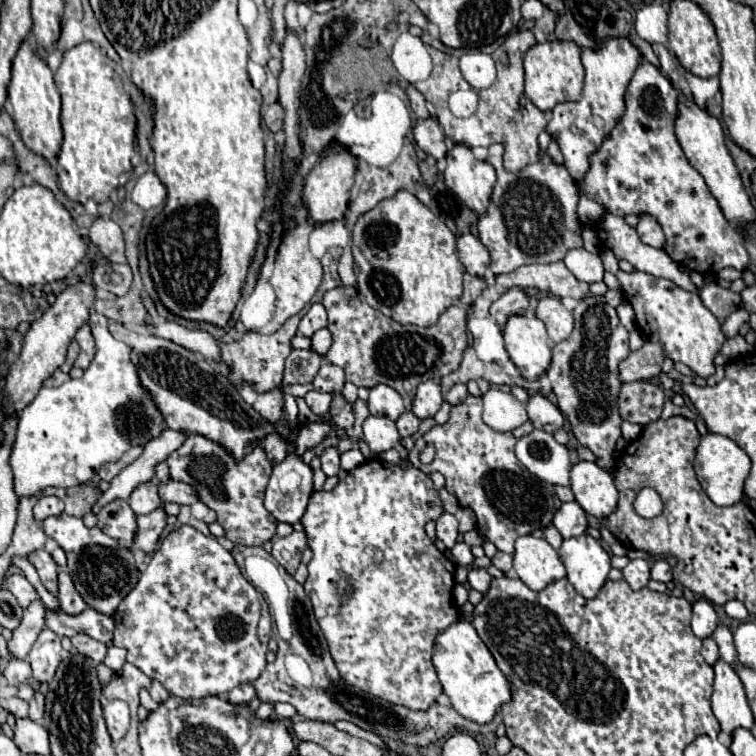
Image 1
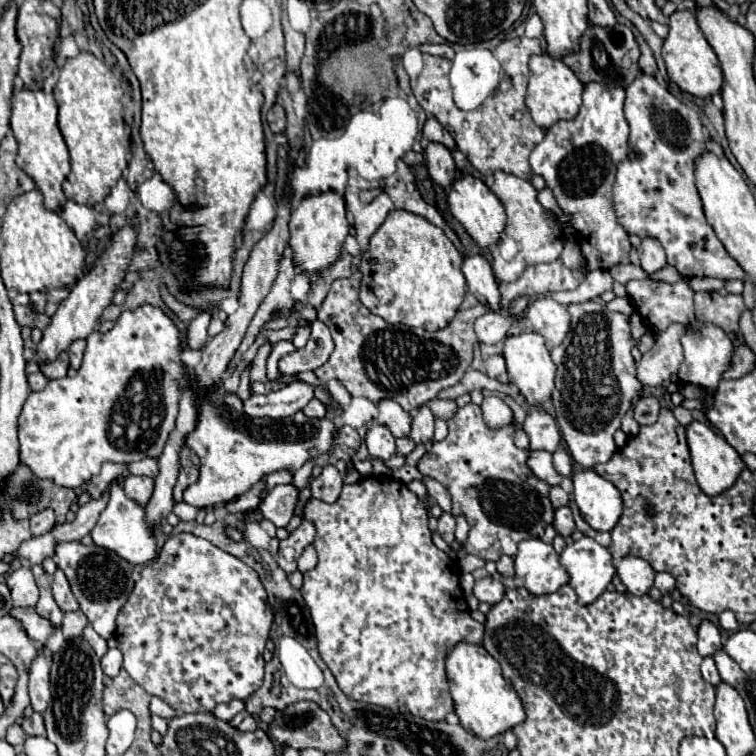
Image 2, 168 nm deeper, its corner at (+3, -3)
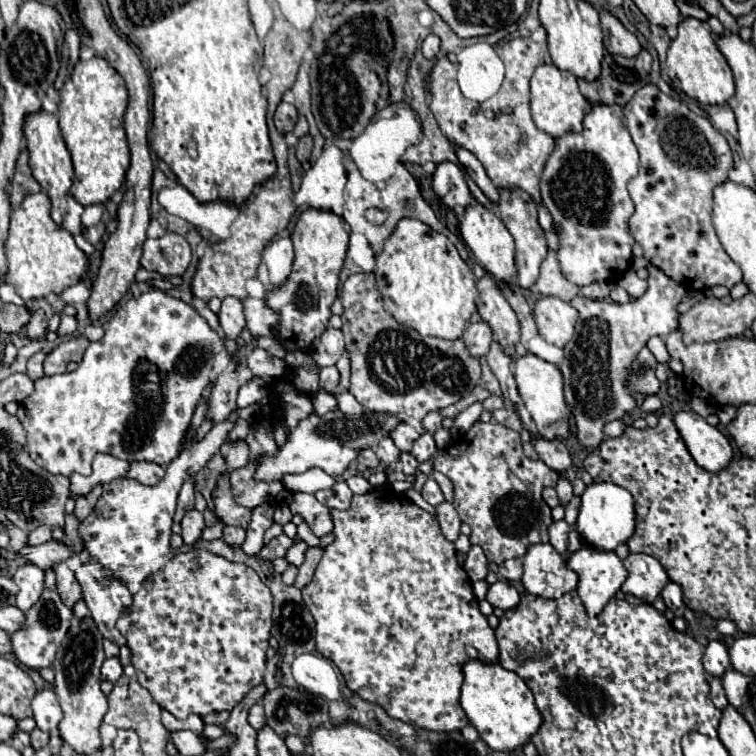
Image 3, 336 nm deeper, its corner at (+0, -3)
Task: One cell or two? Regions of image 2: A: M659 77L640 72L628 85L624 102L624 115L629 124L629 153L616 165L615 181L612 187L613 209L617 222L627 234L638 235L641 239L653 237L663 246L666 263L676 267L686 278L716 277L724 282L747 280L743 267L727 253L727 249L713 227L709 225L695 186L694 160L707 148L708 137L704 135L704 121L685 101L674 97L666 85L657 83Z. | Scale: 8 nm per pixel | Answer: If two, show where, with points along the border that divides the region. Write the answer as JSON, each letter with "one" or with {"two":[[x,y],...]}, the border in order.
{"A":"one"}

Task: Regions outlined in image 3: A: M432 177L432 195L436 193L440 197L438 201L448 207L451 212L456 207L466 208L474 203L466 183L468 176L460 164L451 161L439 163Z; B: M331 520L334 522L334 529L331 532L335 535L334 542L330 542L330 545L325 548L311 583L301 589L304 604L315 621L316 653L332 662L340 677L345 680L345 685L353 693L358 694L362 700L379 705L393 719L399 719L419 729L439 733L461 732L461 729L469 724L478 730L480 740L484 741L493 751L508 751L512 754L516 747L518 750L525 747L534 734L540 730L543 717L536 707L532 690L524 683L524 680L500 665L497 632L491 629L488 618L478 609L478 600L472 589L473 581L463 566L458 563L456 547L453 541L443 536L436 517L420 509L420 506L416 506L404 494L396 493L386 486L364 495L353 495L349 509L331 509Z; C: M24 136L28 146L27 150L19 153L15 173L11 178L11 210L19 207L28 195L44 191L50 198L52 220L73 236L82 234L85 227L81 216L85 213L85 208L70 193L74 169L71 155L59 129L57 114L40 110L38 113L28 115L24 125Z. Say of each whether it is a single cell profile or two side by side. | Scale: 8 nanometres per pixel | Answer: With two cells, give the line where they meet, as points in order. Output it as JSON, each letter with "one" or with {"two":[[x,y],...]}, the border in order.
{"A":"one","B":{"two":[[498,663],[470,659],[462,667],[458,700],[469,723]]},"C":{"two":[[27,150],[30,172],[43,190]]}}

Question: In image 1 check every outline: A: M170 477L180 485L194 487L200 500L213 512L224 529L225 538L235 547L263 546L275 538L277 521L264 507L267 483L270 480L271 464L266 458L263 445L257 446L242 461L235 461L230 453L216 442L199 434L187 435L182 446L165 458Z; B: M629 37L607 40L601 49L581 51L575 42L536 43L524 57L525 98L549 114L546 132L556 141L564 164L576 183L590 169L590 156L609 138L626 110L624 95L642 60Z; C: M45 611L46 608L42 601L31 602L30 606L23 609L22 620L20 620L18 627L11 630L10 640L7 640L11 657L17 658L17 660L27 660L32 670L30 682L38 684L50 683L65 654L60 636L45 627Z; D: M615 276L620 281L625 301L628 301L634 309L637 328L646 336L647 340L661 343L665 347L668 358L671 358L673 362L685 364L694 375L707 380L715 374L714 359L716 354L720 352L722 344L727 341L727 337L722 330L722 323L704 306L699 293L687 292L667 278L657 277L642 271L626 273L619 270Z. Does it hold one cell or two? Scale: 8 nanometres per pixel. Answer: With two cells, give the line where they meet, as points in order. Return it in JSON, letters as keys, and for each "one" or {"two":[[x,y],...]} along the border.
{"A":"one","B":{"two":[[581,51],[580,63],[584,76],[580,96],[576,101],[558,103],[549,114]]},"C":{"two":[[45,627],[37,635],[29,649],[26,656],[27,659]]},"D":"one"}

